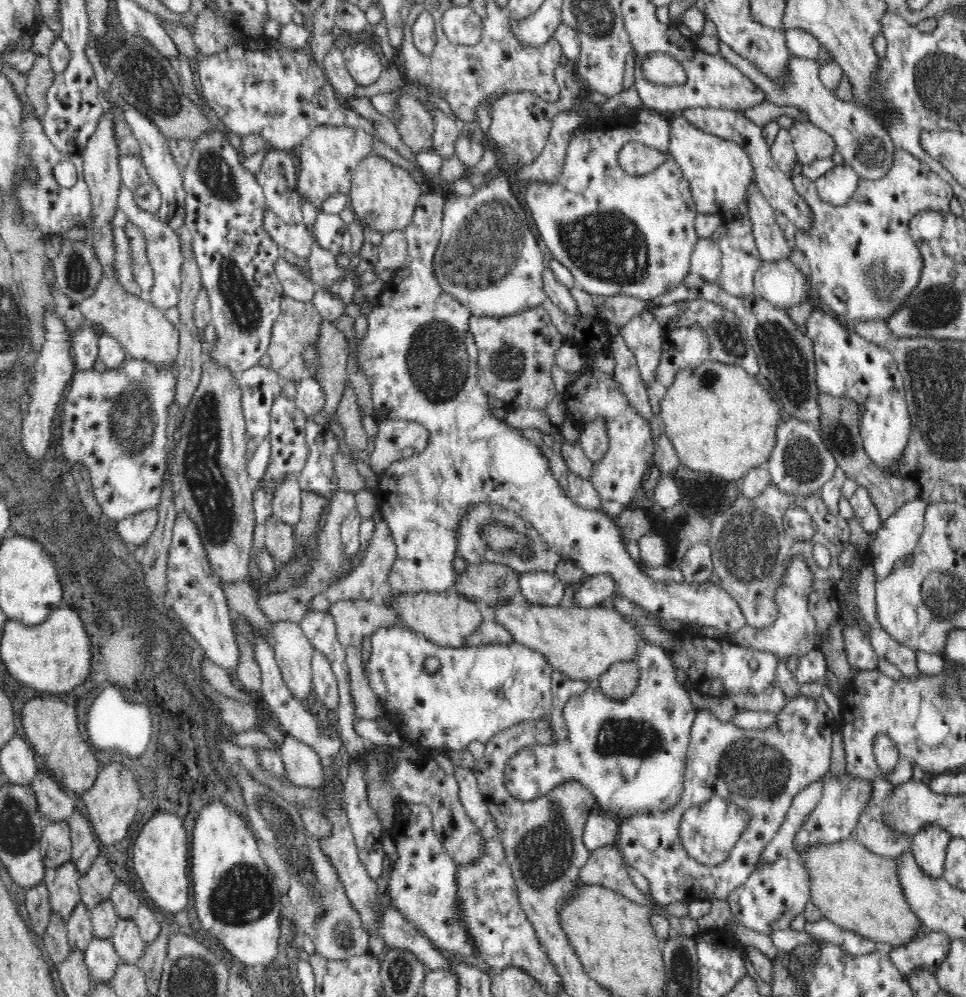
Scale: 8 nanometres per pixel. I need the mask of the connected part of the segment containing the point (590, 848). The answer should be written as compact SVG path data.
M592 812L585 821L581 844L589 854L606 846L614 846L618 831L619 819L607 813Z

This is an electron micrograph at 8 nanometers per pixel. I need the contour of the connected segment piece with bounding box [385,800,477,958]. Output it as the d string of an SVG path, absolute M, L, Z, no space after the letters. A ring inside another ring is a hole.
M398 801L395 804L395 819L392 829L390 829L392 839L397 846L398 862L392 866L393 870L390 876L390 890L385 897L392 903L392 906L411 923L418 931L439 950L444 950L453 957L476 956L473 944L469 942L468 936L465 936L465 930L461 922L457 920L459 912L455 906L455 875L457 873L457 864L448 855L447 848L443 846L442 839L435 834L432 826L431 810L424 804L408 804L408 802Z

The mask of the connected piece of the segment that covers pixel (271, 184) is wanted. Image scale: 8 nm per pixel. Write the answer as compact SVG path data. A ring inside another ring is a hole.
M266 151L255 177L264 191L267 209L288 225L303 222L301 198L295 188L295 163L287 151Z

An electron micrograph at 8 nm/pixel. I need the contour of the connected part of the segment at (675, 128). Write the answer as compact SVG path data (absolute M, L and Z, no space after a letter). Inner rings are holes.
M681 112L667 113L668 119L668 151L678 167L688 181L690 192L692 193L692 204L696 207L696 214L722 214L728 210L738 208L738 204L744 200L747 186L755 180L755 169L751 162L750 154L746 149L728 137L706 132L700 127L696 127L686 119Z

